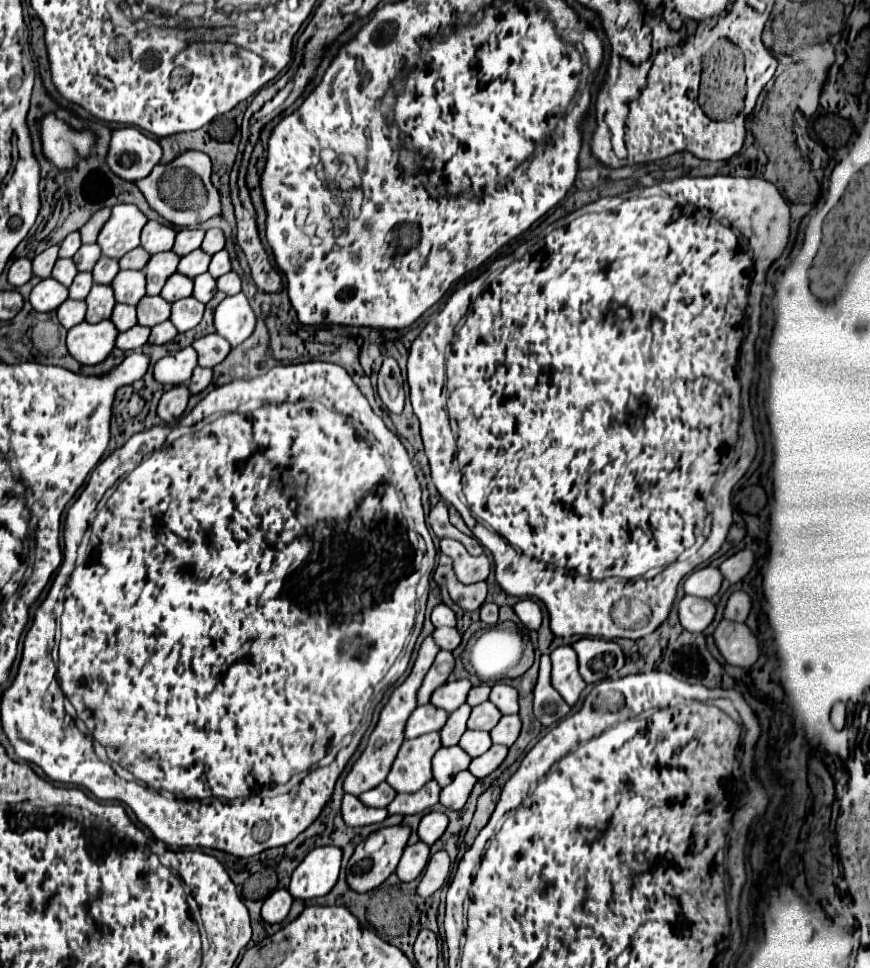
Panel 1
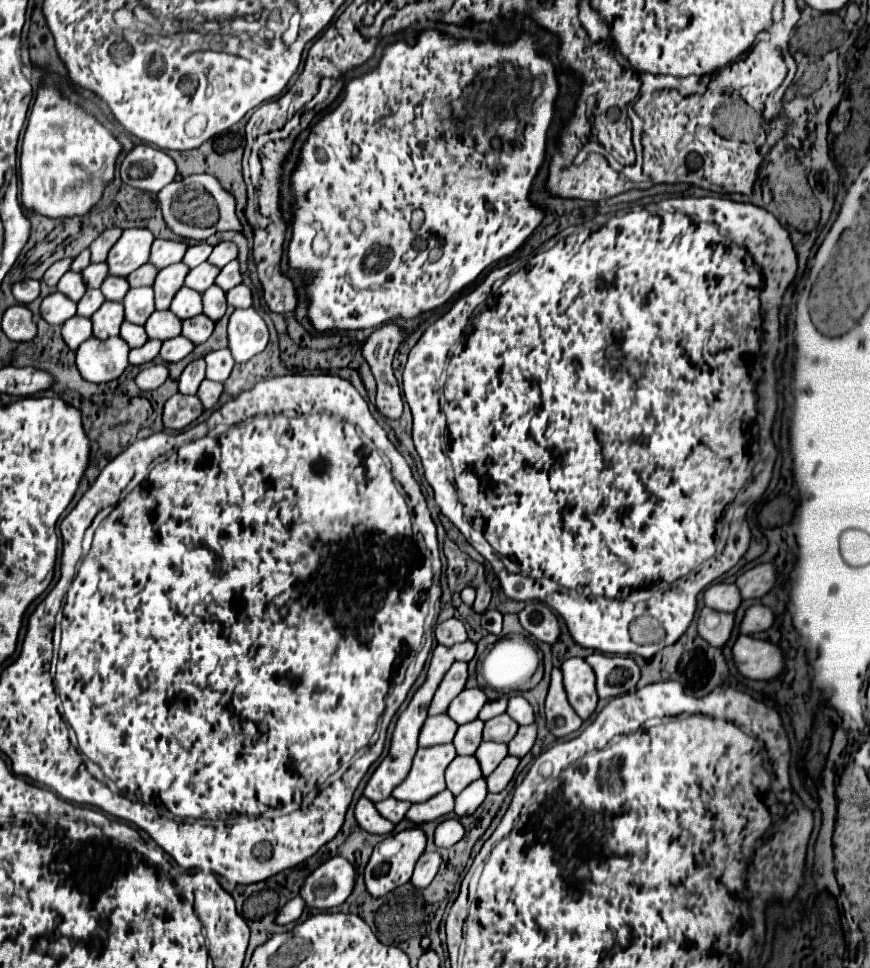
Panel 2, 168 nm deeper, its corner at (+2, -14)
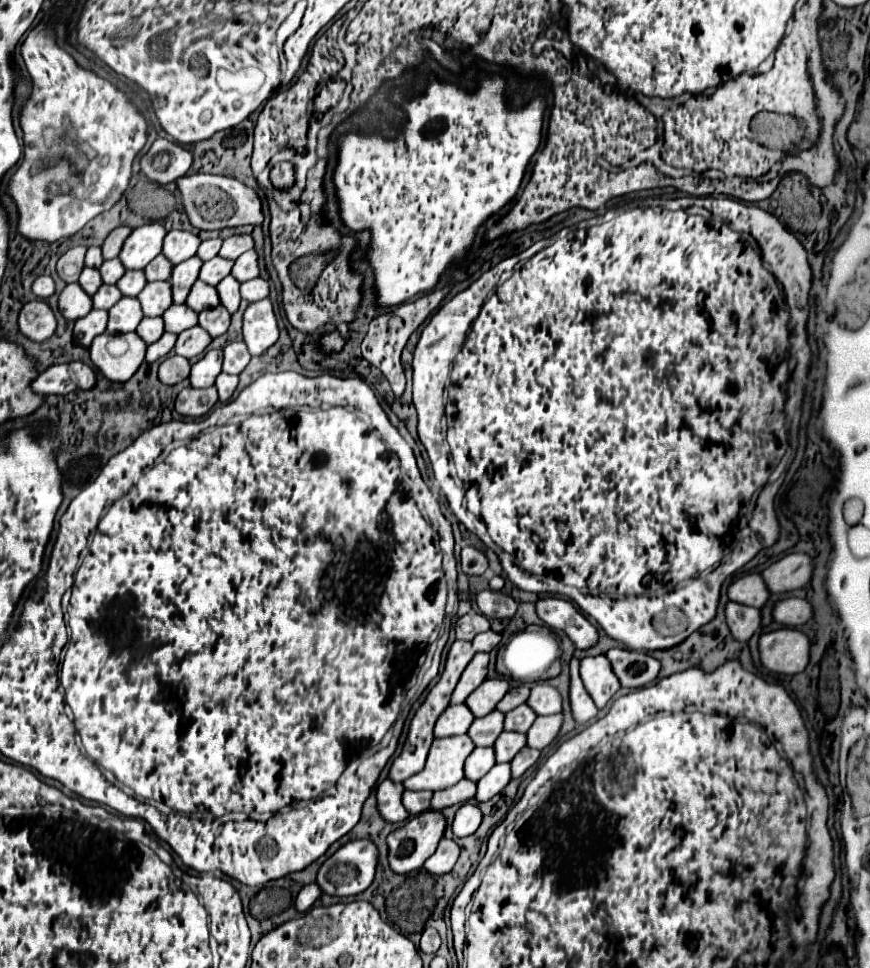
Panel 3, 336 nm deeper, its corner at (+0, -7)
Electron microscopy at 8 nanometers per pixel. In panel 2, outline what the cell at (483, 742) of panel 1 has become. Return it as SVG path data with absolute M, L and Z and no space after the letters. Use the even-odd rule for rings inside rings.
M481 742L481 748L475 752L479 764L481 764L481 770L483 770L483 776L489 776L499 764L501 760L509 754L507 750L507 744L499 744L499 742Z

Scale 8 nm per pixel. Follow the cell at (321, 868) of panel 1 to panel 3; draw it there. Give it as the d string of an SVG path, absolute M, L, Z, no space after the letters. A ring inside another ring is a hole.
M349 841L319 867L315 883L327 895L357 895L371 885L375 865L377 847L371 841Z

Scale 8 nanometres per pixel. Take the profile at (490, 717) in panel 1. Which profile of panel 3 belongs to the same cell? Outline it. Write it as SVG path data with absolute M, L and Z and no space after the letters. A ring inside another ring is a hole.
M519 705L513 711L505 713L505 723L503 729L505 731L517 731L517 733L527 733L527 729L531 727L531 723L535 721L535 713L527 707L527 705Z

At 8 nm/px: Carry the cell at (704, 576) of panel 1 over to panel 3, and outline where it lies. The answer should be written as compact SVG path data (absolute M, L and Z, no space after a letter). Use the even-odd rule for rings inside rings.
M751 573L751 575L745 575L745 577L739 577L737 581L733 581L727 589L727 597L735 603L741 603L741 605L751 605L751 607L763 607L767 597L769 597L769 591L761 579L761 575L757 573Z

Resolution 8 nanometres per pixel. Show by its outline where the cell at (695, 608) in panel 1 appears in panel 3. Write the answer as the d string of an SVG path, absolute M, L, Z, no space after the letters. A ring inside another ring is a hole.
M729 601L725 605L725 621L731 635L735 635L737 641L747 641L753 633L759 631L761 615L759 615L759 609L755 607Z

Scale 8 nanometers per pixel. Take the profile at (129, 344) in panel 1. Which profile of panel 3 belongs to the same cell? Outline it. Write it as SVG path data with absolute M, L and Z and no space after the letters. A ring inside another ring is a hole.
M163 333L159 341L155 341L155 343L151 343L151 345L147 347L145 361L147 361L147 363L153 363L153 361L157 361L157 359L161 359L161 357L169 355L169 353L173 351L175 339L177 339L177 337L175 337L175 335L171 335L171 333Z

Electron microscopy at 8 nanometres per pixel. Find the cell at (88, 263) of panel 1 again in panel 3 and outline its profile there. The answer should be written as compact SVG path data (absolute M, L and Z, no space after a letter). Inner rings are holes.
M119 259L103 261L103 265L99 267L99 273L103 277L103 283L109 283L109 285L117 283L117 279L123 275L123 271L125 271L125 267L123 267L123 263Z

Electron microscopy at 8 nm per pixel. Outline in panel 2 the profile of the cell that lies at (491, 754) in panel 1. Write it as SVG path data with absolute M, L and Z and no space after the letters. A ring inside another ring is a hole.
M507 756L507 758L497 766L497 770L495 770L491 776L487 776L487 778L489 778L489 792L501 792L501 790L511 782L511 778L513 778L519 762L521 762L521 758L517 758L517 756Z

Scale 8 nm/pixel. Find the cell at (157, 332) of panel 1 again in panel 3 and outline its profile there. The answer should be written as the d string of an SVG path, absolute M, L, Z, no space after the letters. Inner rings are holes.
M191 327L177 335L177 343L173 351L185 359L191 359L203 353L209 343L211 343L211 337L207 331L203 331L201 327Z

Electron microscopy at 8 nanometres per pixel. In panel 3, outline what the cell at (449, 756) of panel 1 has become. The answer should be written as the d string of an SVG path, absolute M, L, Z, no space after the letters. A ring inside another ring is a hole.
M475 747L463 765L465 779L479 781L495 765L495 753L491 747Z

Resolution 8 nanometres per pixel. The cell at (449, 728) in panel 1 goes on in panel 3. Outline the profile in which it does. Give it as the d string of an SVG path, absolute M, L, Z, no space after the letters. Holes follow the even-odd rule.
M493 711L481 719L475 719L467 735L471 737L471 741L475 741L477 747L491 747L501 731L503 731L503 713Z

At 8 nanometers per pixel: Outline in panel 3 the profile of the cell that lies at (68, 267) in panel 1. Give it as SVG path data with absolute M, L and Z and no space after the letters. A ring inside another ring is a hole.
M85 267L85 269L81 271L77 283L81 285L81 289L83 289L87 295L93 295L93 293L99 289L99 285L101 285L103 281L101 281L101 275L99 275L97 269L89 269L89 267Z

